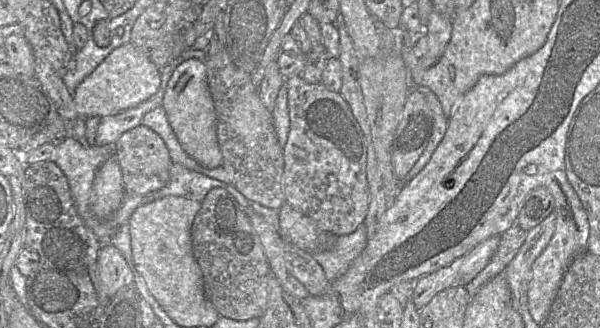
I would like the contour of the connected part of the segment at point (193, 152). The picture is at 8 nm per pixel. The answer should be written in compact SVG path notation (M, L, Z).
M191 58L175 68L167 84L162 106L182 149L190 157L208 169L222 165L222 154L216 134L215 110L207 84L205 61Z

